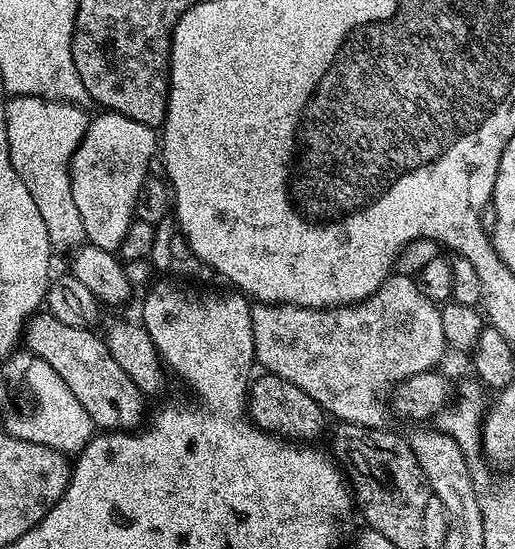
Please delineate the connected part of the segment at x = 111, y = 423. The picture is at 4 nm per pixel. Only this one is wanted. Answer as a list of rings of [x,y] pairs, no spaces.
[[[38,311],[30,317],[25,327],[23,345],[30,349],[34,358],[49,363],[51,371],[55,371],[55,375],[59,375],[59,379],[71,387],[71,395],[83,403],[83,408],[87,410],[87,415],[91,415],[98,430],[136,430],[145,417],[146,394],[131,383],[131,375],[127,375],[127,371],[123,371],[123,367],[111,359],[104,340],[95,334],[93,329],[69,327],[48,311]]]

